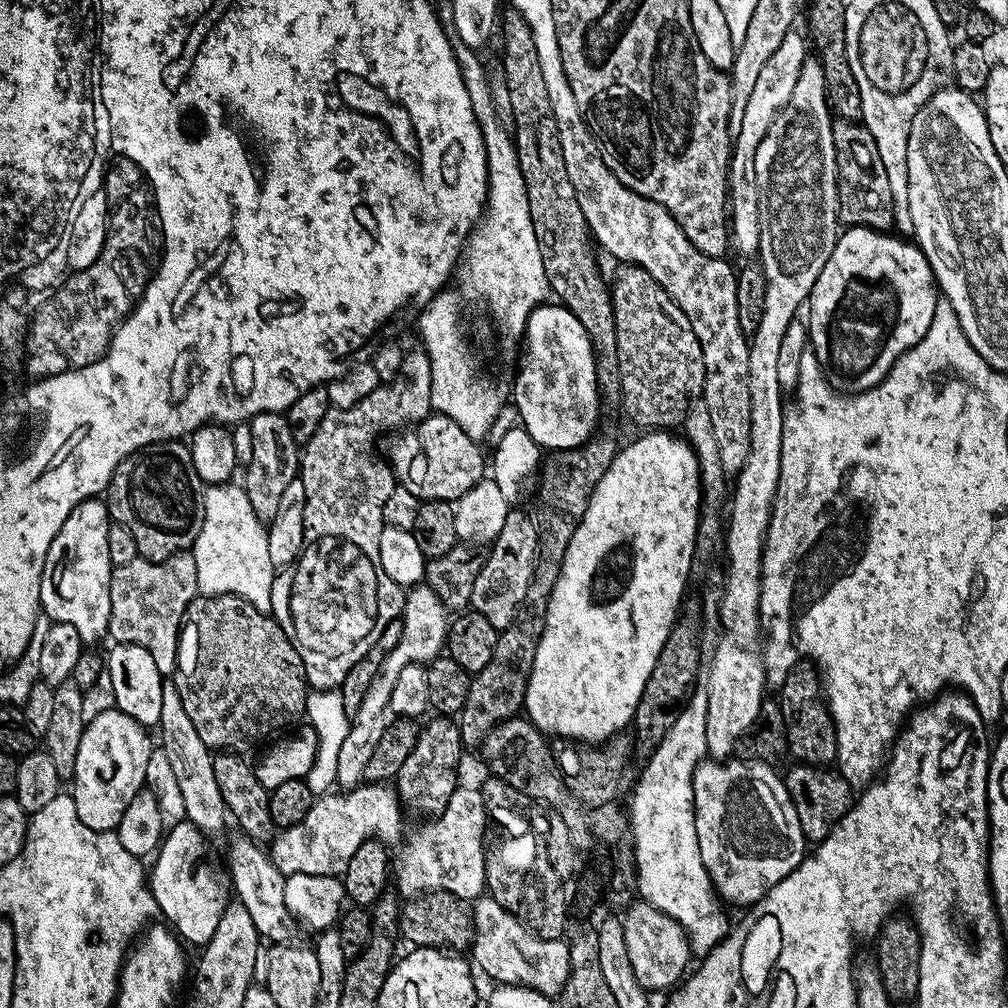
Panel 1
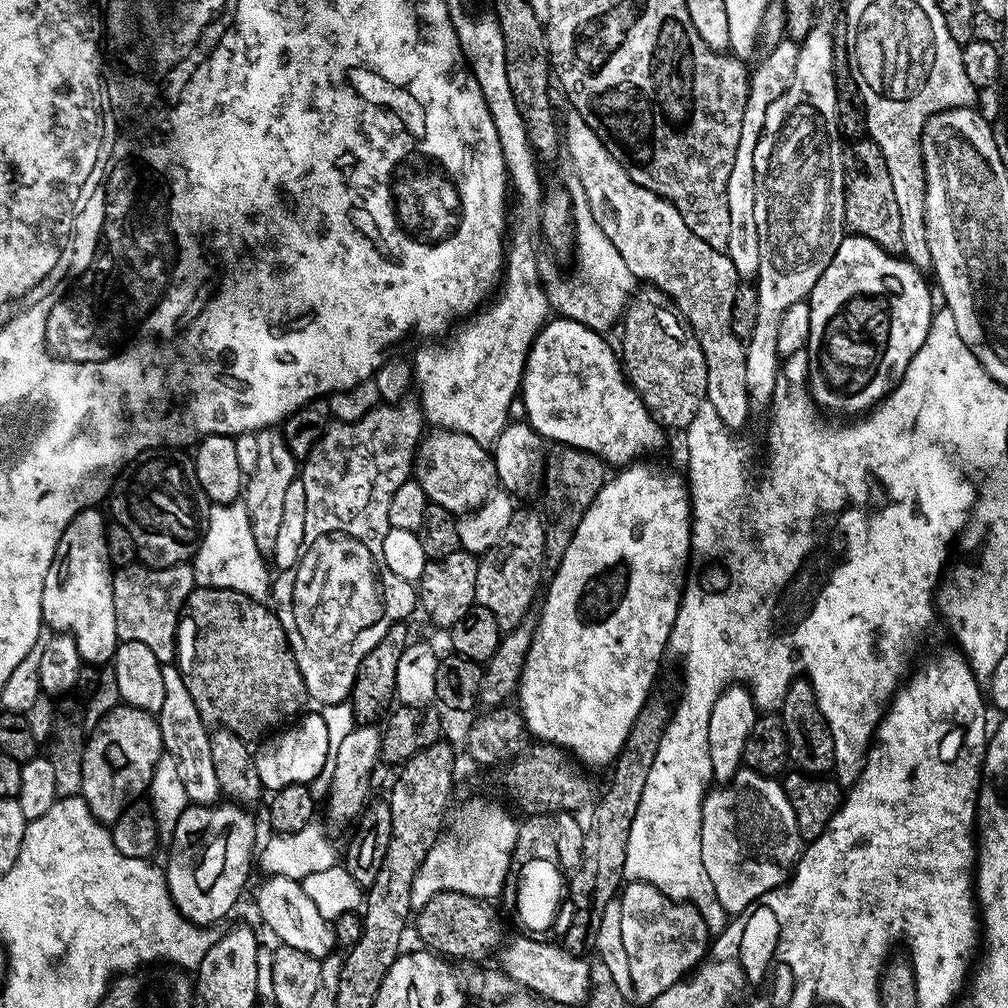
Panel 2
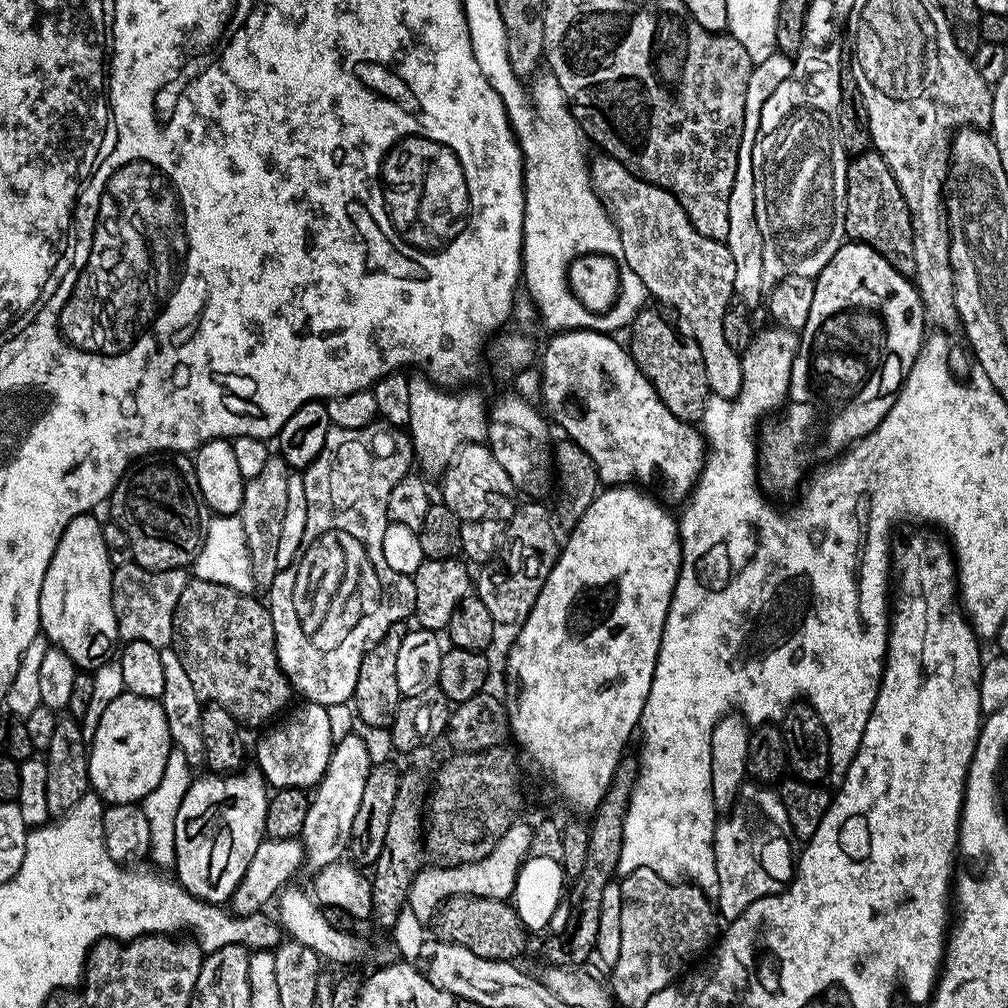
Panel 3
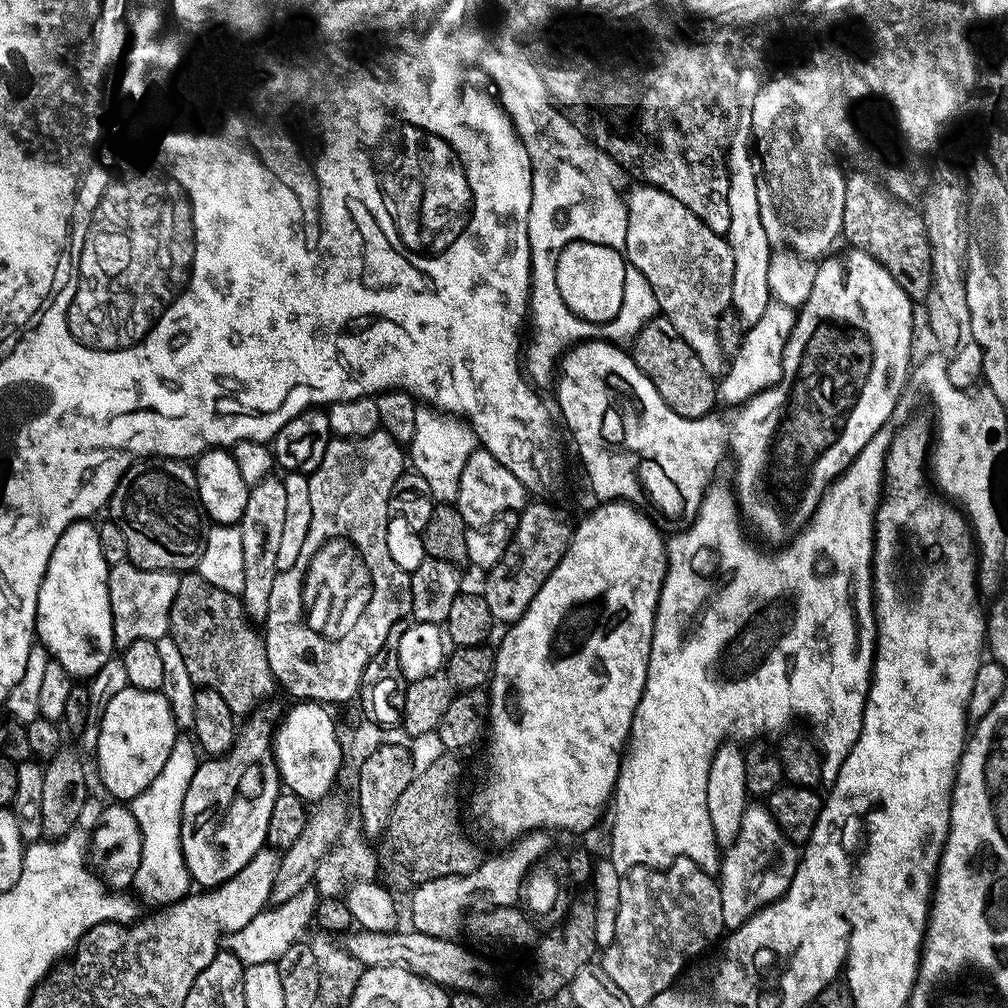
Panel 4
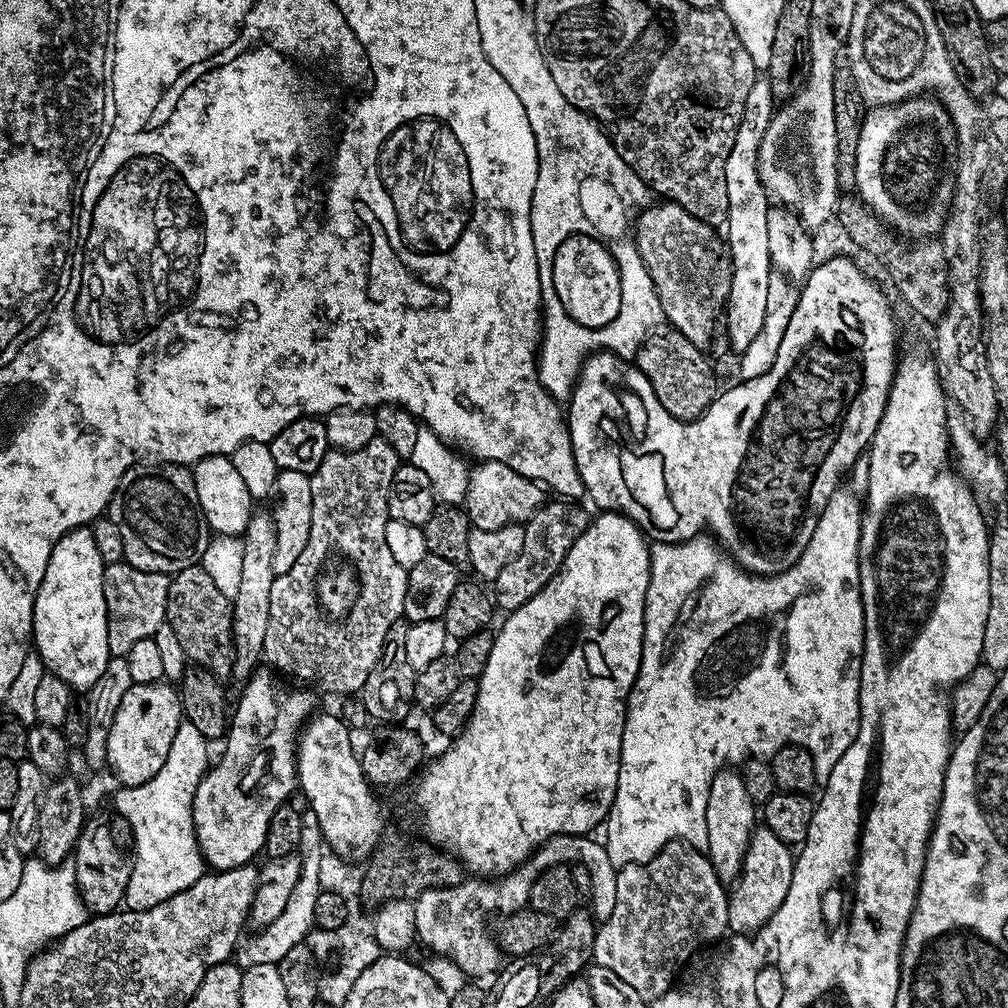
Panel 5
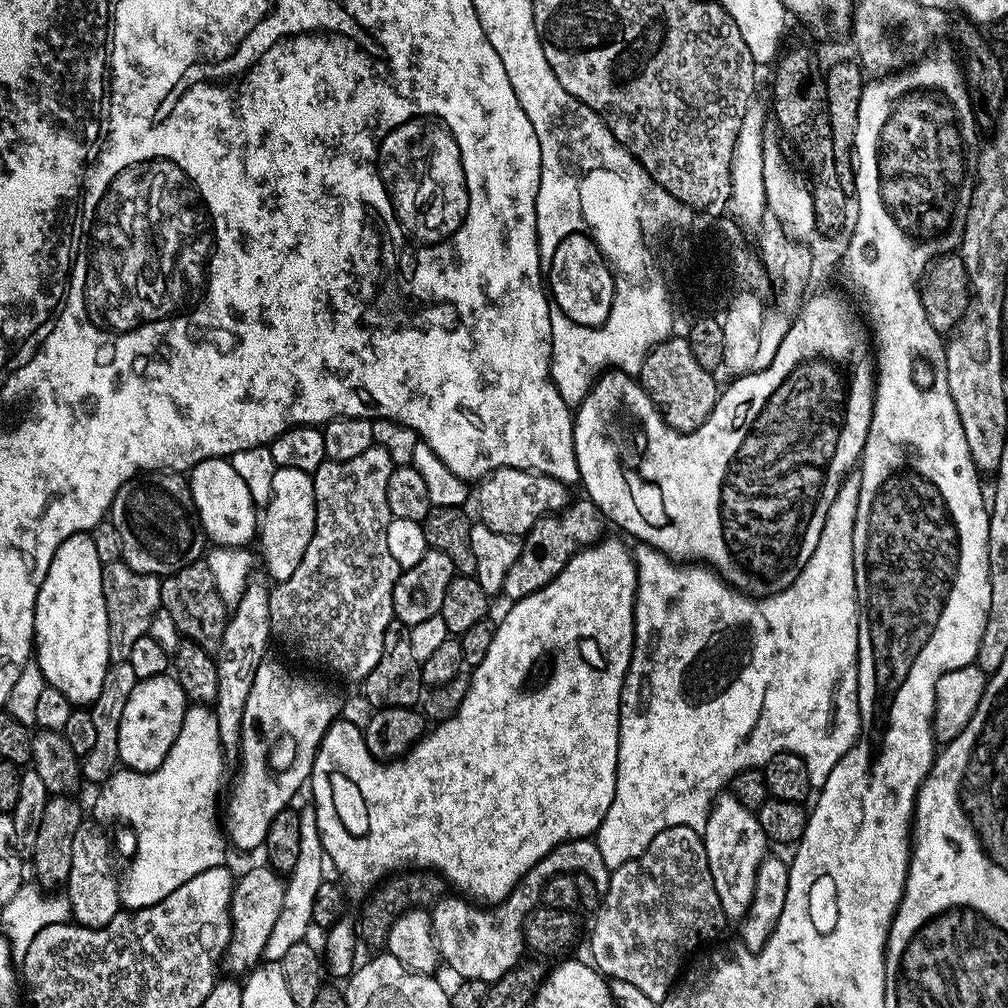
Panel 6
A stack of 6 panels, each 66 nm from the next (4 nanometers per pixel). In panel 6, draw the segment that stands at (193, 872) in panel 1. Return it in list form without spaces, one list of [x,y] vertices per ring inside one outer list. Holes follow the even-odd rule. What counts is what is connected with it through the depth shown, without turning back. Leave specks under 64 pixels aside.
[[[264,659],[254,674],[254,686],[250,686],[250,698],[246,698],[246,711],[242,714],[240,731],[240,773],[232,784],[232,793],[228,796],[228,809],[222,812],[222,828],[227,839],[236,848],[260,848],[263,845],[270,822],[274,814],[293,803],[296,791],[309,783],[316,747],[322,742],[326,730],[342,712],[342,700],[328,688],[323,688],[316,680],[308,676],[299,676],[291,672],[280,660]]]

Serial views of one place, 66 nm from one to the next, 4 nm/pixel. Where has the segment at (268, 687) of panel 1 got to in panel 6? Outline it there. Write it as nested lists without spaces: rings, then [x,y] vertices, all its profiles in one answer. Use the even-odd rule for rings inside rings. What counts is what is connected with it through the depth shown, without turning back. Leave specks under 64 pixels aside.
[[[201,558],[182,566],[182,570],[163,577],[158,584],[158,604],[174,618],[174,625],[185,641],[192,641],[209,653],[215,653],[228,625],[229,605],[222,602],[214,574],[210,574],[207,559]]]

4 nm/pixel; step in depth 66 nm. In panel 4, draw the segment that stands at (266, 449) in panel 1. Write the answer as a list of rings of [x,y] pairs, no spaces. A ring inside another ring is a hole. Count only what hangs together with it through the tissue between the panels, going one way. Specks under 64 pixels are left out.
[[[273,474],[262,478],[262,482],[251,485],[246,498],[246,510],[239,522],[242,534],[242,571],[246,574],[246,582],[239,595],[244,601],[244,609],[248,619],[253,622],[262,622],[270,610],[270,590],[274,590],[276,573],[278,572],[278,549],[282,539],[282,529],[286,523],[286,486],[279,475]]]

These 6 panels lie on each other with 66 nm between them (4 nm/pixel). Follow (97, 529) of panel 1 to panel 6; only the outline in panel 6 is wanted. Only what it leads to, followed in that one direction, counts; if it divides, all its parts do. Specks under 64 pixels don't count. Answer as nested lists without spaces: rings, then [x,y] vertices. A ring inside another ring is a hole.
[[[79,532],[54,554],[46,578],[38,590],[34,610],[34,662],[42,670],[44,683],[54,690],[62,690],[73,706],[91,706],[102,694],[102,682],[108,673],[108,603],[102,592],[102,570],[104,563],[98,558],[94,538],[87,532]]]

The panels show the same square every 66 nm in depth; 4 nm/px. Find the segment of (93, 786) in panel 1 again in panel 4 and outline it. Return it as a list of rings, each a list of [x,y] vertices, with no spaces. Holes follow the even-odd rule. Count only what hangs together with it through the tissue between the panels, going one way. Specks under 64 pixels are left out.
[[[131,686],[114,694],[110,702],[106,702],[106,710],[100,719],[98,746],[94,753],[96,768],[100,771],[100,780],[116,802],[130,802],[154,778],[158,778],[158,770],[166,766],[166,758],[170,758],[170,750],[174,750],[174,742],[178,738],[178,727],[170,702],[161,691],[138,690]]]

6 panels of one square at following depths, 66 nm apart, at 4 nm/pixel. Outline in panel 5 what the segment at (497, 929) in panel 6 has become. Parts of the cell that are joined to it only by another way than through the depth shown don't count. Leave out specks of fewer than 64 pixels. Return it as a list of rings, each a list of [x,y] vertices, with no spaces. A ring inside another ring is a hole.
[[[558,834],[540,845],[527,860],[514,871],[507,872],[505,876],[466,878],[453,888],[427,888],[414,901],[416,937],[419,943],[433,948],[440,956],[449,956],[468,975],[465,977],[491,977],[501,967],[502,949],[494,939],[493,933],[491,936],[484,929],[484,916],[503,918],[512,912],[529,907],[530,890],[543,872],[560,865],[571,866],[577,861],[584,864],[593,876],[593,896],[590,905],[592,916],[600,922],[610,918],[618,895],[618,869],[614,862],[610,862],[610,854],[606,854],[603,843],[599,839],[591,840],[592,838],[588,834]]]

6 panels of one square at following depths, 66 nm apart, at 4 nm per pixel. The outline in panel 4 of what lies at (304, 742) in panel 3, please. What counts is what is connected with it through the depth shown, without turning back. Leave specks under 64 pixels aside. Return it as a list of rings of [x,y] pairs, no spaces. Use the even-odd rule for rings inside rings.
[[[296,702],[278,724],[274,732],[272,751],[276,757],[276,767],[280,769],[283,787],[306,802],[320,802],[329,795],[328,787],[336,780],[336,771],[344,764],[344,748],[340,745],[340,736],[336,733],[336,724],[327,707],[319,702]]]

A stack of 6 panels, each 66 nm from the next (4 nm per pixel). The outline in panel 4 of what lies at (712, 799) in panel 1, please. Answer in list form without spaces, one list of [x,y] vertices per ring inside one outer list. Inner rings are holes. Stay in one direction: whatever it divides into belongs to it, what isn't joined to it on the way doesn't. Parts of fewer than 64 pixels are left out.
[[[760,802],[749,803],[742,826],[732,844],[723,849],[718,883],[722,894],[722,922],[725,929],[740,928],[760,908],[788,893],[798,863],[797,845],[782,834],[778,822]]]

